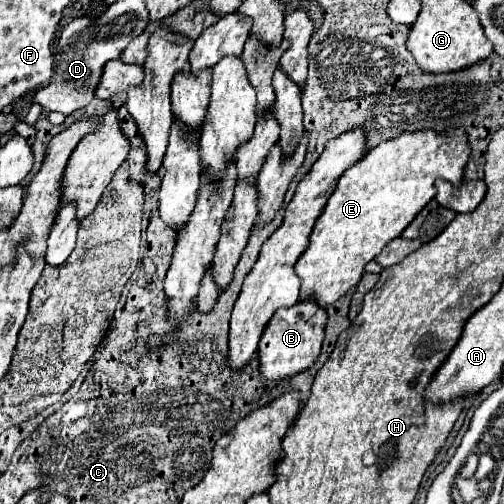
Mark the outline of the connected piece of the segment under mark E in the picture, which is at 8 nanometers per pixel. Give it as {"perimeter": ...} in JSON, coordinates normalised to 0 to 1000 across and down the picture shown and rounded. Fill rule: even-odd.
{"perimeter":[[[915,252],[887,264],[804,260],[776,280],[752,284],[692,331],[625,438],[609,498],[585,526],[597,554],[593,597],[621,589],[637,609],[653,609],[704,569],[724,542],[724,526],[744,514],[772,478],[792,470],[863,391],[867,355],[887,355],[903,371],[919,363],[931,308],[927,264]]]}

